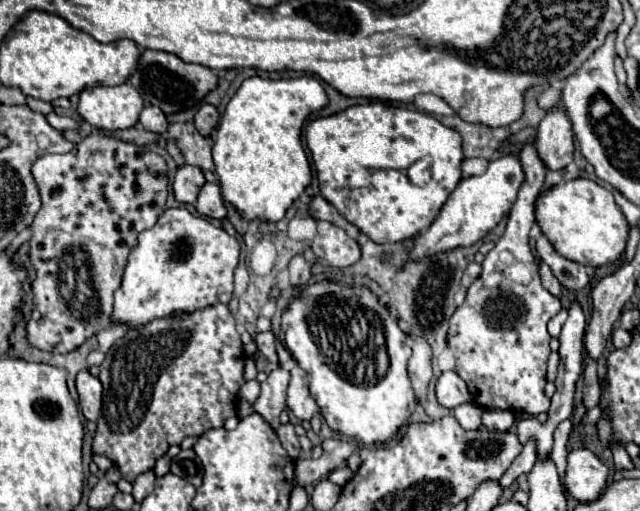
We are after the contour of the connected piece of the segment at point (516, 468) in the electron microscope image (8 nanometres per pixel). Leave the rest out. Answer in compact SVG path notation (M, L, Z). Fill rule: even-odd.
M527 440L527 444L523 446L523 452L515 458L515 462L509 466L509 470L501 476L501 480L499 480L499 482L501 482L501 486L503 486L503 488L507 488L509 484L513 484L513 482L515 482L515 478L517 478L517 476L527 474L527 472L533 468L535 460L537 460L535 440Z

